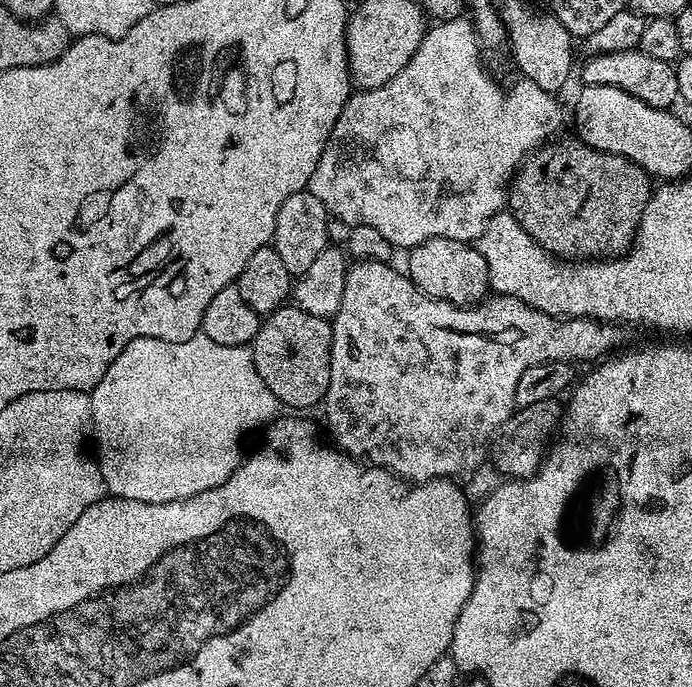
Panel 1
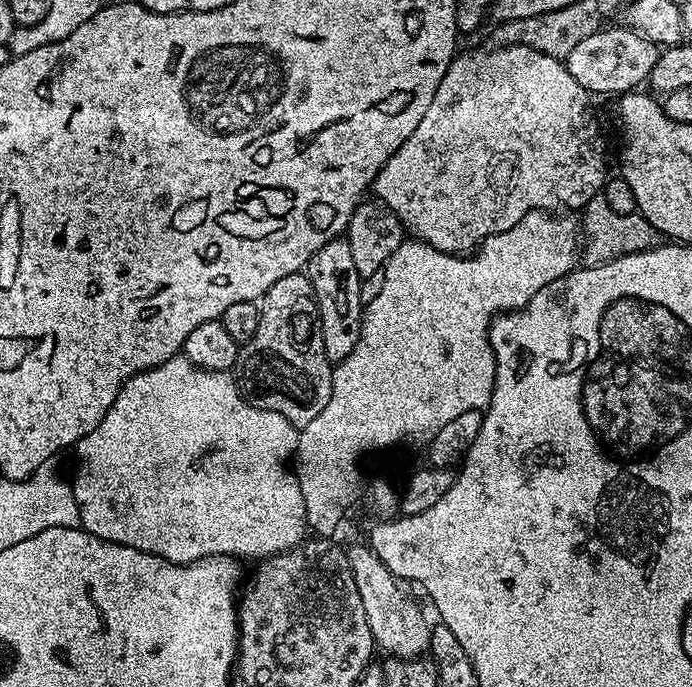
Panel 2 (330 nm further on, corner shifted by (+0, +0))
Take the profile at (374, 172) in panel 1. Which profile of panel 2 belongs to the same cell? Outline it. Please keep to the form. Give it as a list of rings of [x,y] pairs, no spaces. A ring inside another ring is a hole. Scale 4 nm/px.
[[[521,44],[492,46],[489,49],[489,52],[461,51],[452,59],[442,82],[438,82],[438,90],[434,90],[434,102],[430,102],[430,110],[426,110],[422,122],[418,122],[414,134],[410,134],[410,138],[406,138],[406,142],[398,146],[398,150],[389,158],[386,166],[382,166],[371,187],[371,191],[376,192],[375,199],[400,219],[405,233],[411,239],[423,240],[424,243],[434,246],[434,250],[442,250],[451,256],[471,253],[494,234],[502,234],[513,228],[531,212],[564,214],[572,210],[568,208],[583,209],[584,205],[590,202],[590,198],[601,195],[606,183],[604,136],[600,133],[596,112],[588,101],[591,100],[590,93],[582,86],[578,86],[574,74],[570,74],[567,63]]]

